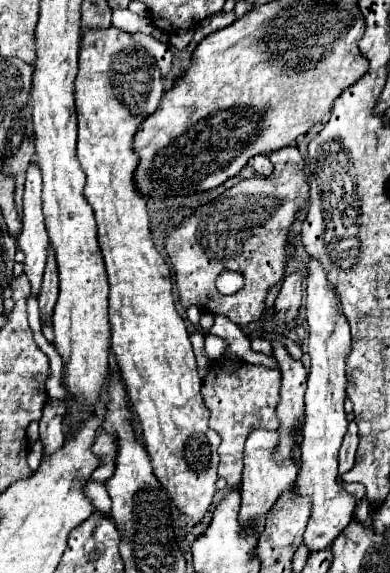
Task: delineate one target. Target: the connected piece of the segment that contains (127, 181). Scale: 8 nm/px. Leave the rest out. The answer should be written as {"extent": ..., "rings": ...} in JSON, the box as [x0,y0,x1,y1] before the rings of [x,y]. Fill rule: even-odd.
{"extent":[75,29,221,525],"rings":[[[117,29],[87,31],[83,35],[83,47],[79,51],[79,75],[75,79],[75,105],[79,121],[77,137],[77,157],[81,169],[87,175],[85,199],[95,211],[99,247],[105,259],[105,269],[109,277],[109,321],[111,321],[111,349],[117,357],[123,383],[129,393],[133,411],[139,417],[143,429],[143,443],[151,455],[151,465],[157,481],[169,493],[171,501],[181,513],[191,517],[193,525],[201,523],[211,507],[217,481],[219,453],[217,447],[221,437],[209,427],[209,409],[205,409],[201,383],[197,373],[195,355],[191,349],[189,333],[185,321],[177,315],[173,293],[171,293],[171,273],[165,259],[157,253],[147,217],[147,199],[135,189],[135,169],[139,157],[133,149],[133,137],[139,125],[159,107],[163,97],[163,83],[155,59],[141,47],[133,45],[131,35]]]}

